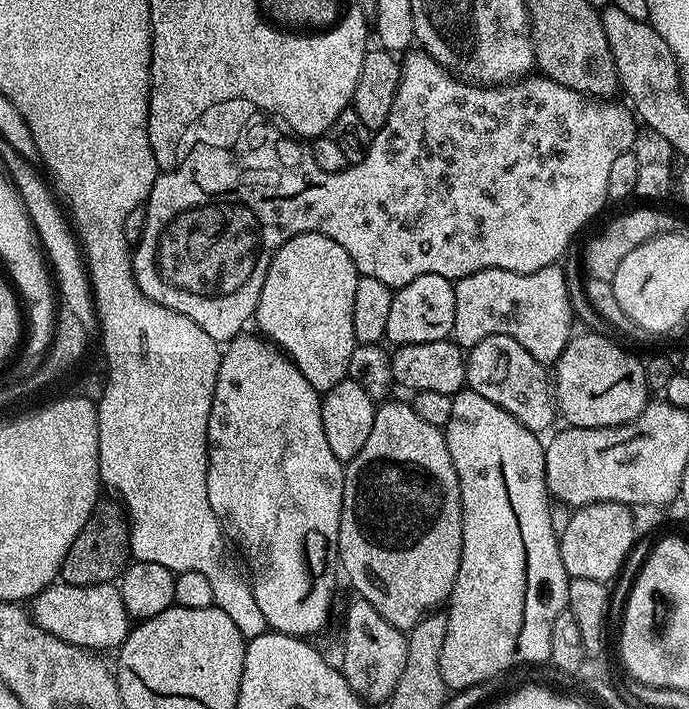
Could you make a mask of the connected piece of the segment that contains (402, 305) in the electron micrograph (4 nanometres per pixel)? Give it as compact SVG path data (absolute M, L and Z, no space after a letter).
M422 274L414 278L414 282L395 289L390 302L390 319L386 322L387 343L399 346L449 339L454 326L455 289L456 285L453 281L438 274Z

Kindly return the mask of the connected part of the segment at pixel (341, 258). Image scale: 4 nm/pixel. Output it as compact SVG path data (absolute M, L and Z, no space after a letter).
M303 232L290 238L274 254L270 270L266 270L266 282L262 282L262 294L254 317L259 331L271 340L285 356L289 356L302 370L306 382L323 394L348 375L350 354L356 349L354 338L354 290L358 290L360 273L354 262L334 238L326 238L317 232Z

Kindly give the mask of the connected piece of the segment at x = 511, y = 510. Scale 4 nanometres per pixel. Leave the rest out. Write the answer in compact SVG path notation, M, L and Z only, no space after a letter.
M461 390L452 397L450 422L443 429L446 450L450 450L450 462L454 462L454 470L460 483L460 509L462 510L462 558L458 566L458 578L452 587L452 595L446 604L448 625L446 638L442 645L441 672L447 687L452 690L472 688L475 684L492 682L499 672L512 668L515 664L540 664L550 661L550 630L554 626L554 618L566 611L568 606L568 582L566 566L562 566L560 541L557 525L552 525L553 501L548 495L546 482L546 462L544 461L545 445L537 433L532 432L518 418L506 414L502 406L494 406L490 398L482 398L482 394L471 390Z

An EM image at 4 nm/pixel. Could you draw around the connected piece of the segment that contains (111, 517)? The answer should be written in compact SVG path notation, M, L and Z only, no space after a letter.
M105 499L97 503L92 517L82 526L78 538L74 538L74 546L66 550L66 558L62 558L59 579L74 586L94 586L98 583L113 583L123 573L130 563L130 553L128 551L128 518L125 509L121 507L115 499Z

